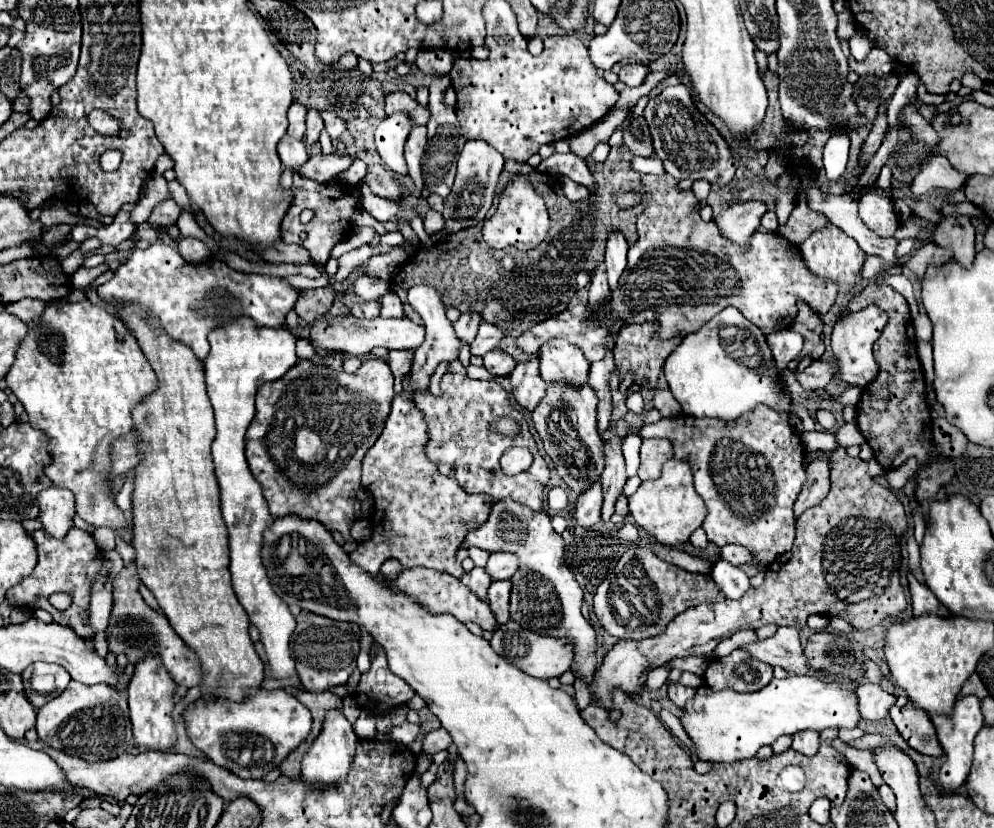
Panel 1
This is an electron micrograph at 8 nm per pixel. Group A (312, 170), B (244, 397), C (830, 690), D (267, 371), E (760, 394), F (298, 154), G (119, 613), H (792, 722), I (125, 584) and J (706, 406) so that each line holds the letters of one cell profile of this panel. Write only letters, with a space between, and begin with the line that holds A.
A
B D
C H
E J
F
G I

